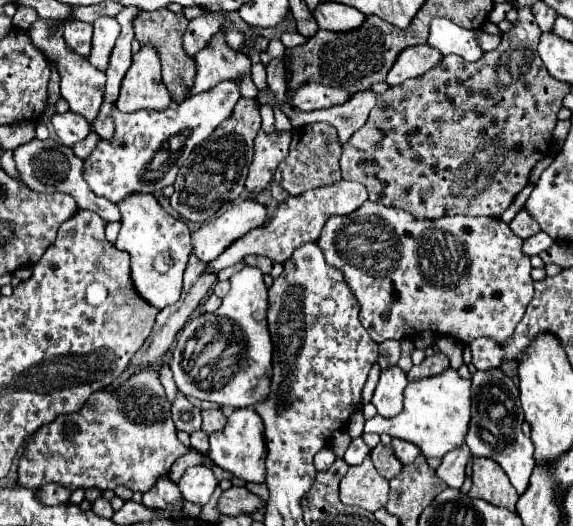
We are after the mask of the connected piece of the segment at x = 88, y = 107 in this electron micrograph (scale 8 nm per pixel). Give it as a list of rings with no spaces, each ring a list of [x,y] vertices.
[[[43,19],[35,21],[29,29],[29,35],[35,43],[35,47],[39,47],[47,59],[55,59],[55,63],[59,63],[59,73],[61,73],[61,95],[67,99],[69,107],[73,113],[85,117],[89,123],[93,123],[97,119],[97,113],[103,105],[103,97],[105,97],[105,73],[97,71],[95,67],[87,67],[87,61],[83,57],[79,57],[75,52],[69,50],[65,39],[63,39],[63,23],[57,21],[57,27],[53,29],[55,39],[51,41],[51,31],[47,31],[47,27],[43,27]]]

